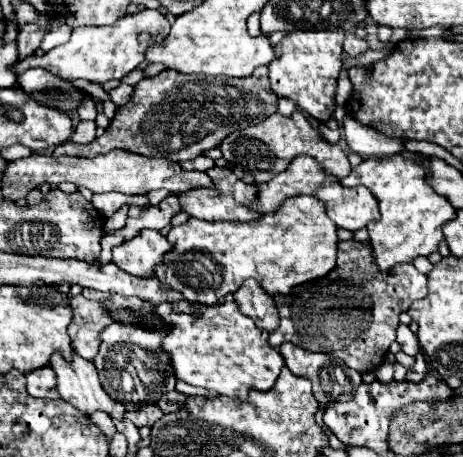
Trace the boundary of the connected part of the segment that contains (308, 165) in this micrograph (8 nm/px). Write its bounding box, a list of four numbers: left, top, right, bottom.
[250,155,380,231]

